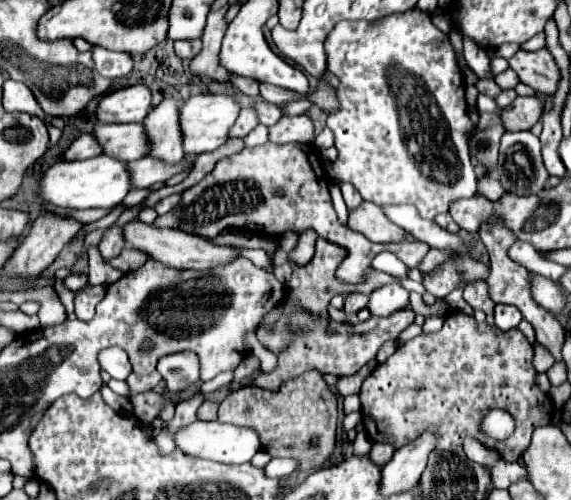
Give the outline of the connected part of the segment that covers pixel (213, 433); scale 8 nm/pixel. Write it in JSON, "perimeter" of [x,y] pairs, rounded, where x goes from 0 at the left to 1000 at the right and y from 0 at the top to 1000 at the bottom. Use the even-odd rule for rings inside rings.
{"perimeter":[[[343,840],[329,852],[319,852],[305,864],[305,884],[308,892],[343,916],[364,916],[392,928],[427,928],[438,924],[441,912],[455,900],[455,876],[448,876],[448,864],[438,856],[413,856],[406,848],[389,848],[389,844],[354,844]]]}

